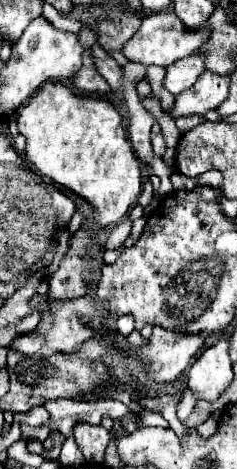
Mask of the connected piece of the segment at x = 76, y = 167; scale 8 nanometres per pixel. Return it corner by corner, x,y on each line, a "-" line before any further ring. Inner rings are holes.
48,82
46,86
42,86
42,90
38,90
34,98
26,102
26,106
18,112
16,122
18,132
26,138
26,160
36,168
36,172
82,196
94,206
96,216
90,218
94,230
104,230
108,226
118,224
124,214
128,214
128,210
138,202
142,188
140,162
132,152
130,140
126,138
122,116
108,100
94,96
76,96
70,88

